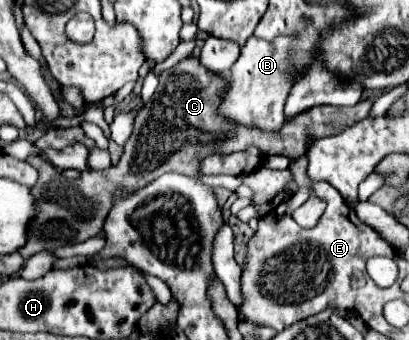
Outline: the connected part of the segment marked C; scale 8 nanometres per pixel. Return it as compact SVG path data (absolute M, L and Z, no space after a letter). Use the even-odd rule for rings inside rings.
M187 56L175 68L161 72L161 82L153 98L135 118L135 128L123 148L123 156L115 166L107 170L83 172L77 180L69 180L45 158L29 156L27 162L39 170L39 182L33 190L37 196L39 212L37 220L29 226L29 244L21 248L21 256L27 260L41 250L79 244L97 236L107 214L113 208L115 194L129 196L145 188L165 172L199 176L199 164L205 156L241 152L249 146L257 146L263 154L283 154L287 158L297 158L307 150L309 138L319 140L323 136L337 134L351 124L365 120L371 110L369 100L361 100L351 108L315 106L293 118L285 118L279 132L263 132L259 128L237 124L235 120L219 114L225 82L227 80L221 74L209 72L205 66L201 66L199 58L195 56Z

